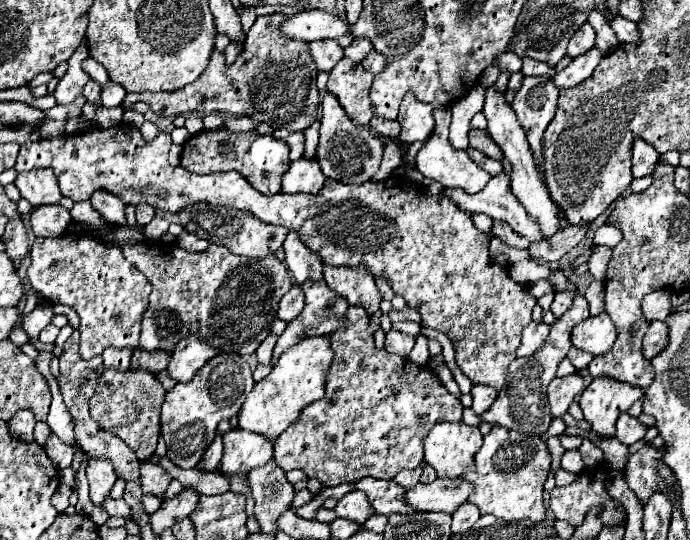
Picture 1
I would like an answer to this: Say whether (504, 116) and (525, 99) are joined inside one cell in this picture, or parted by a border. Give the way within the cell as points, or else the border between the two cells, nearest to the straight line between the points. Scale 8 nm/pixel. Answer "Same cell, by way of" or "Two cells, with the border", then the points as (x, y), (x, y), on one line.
Two cells, with the border (510, 104), (512, 110), (516, 113), (517, 119), (520, 121), (521, 127), (525, 130), (525, 135), (527, 135), (536, 161)

